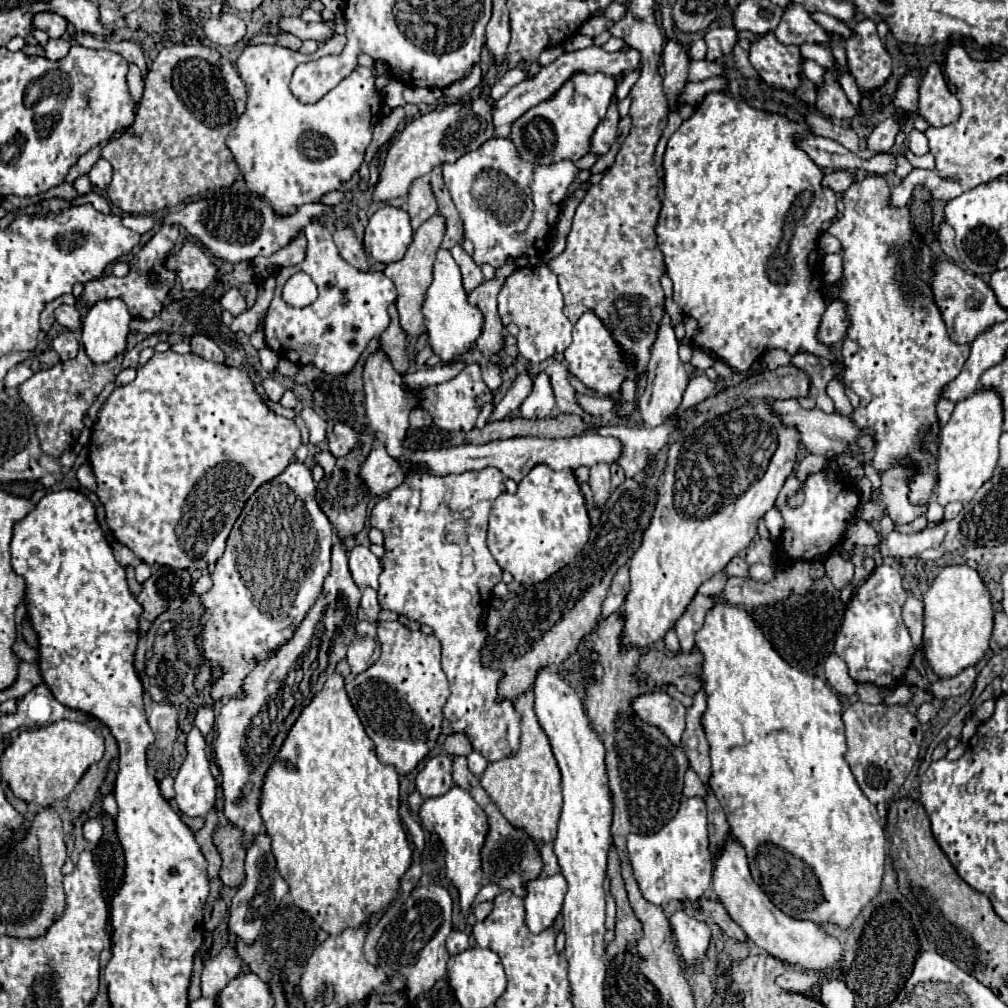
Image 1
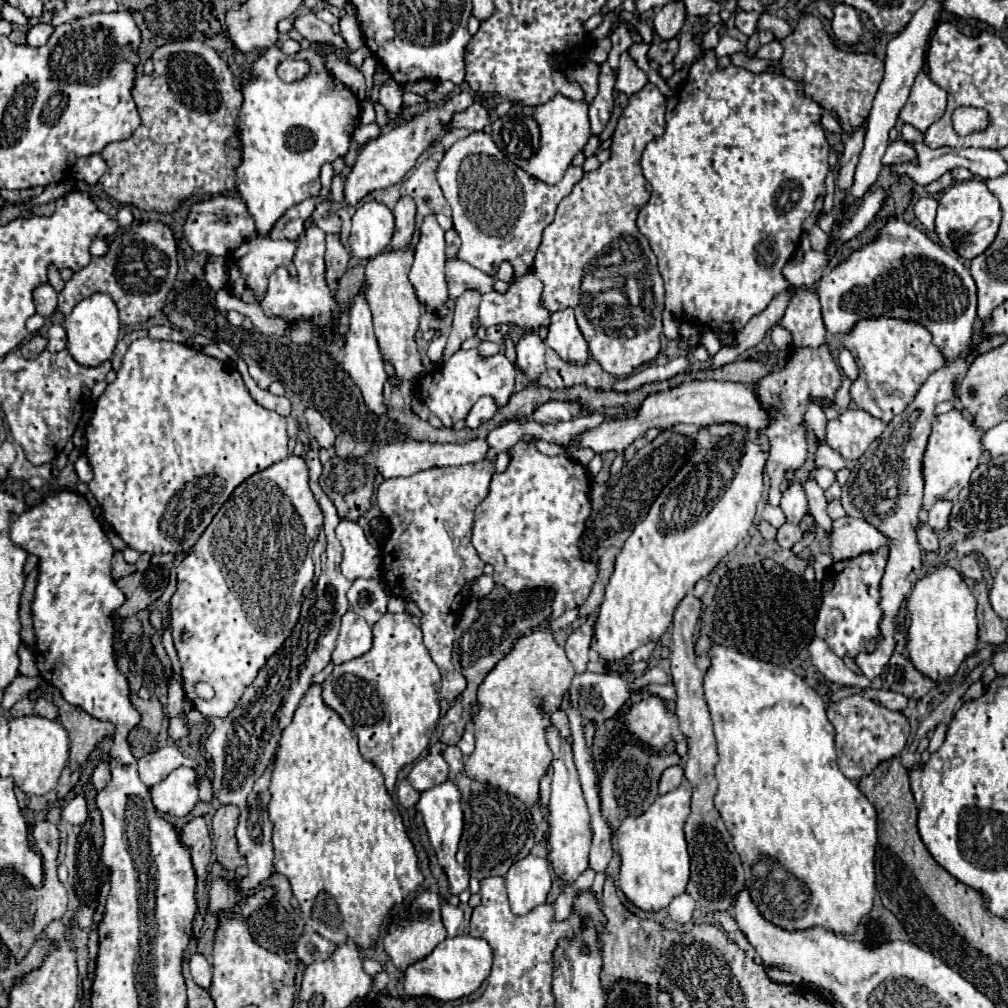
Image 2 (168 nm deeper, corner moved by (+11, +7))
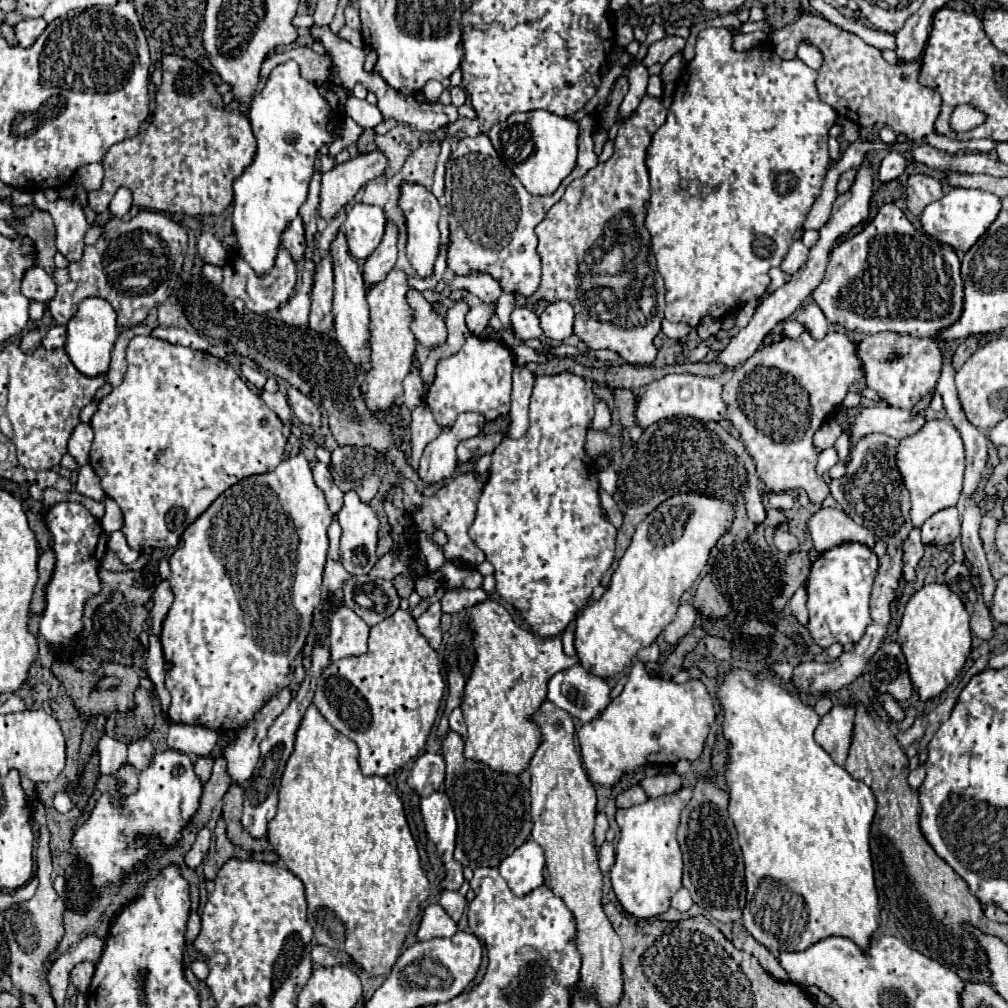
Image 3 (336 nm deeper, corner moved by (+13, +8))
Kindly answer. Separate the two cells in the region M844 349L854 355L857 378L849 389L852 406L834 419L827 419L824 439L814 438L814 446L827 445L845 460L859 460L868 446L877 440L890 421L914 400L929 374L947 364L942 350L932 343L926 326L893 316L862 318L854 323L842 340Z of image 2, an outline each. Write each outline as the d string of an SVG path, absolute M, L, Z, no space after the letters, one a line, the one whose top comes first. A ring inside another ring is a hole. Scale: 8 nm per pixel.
M884 315L862 318L854 323L850 332L844 335L842 344L844 349L848 349L854 355L858 368L857 378L851 379L849 389L852 406L865 410L887 425L894 416L903 412L906 406L914 400L918 389L921 388L922 383L925 383L928 375L947 364L942 350L932 343L932 336L928 328L910 319L901 320Z
M851 406L847 410L841 411L836 418L827 419L824 439L814 438L813 444L814 446L821 444L830 446L832 450L839 452L845 460L858 461L868 446L882 435L886 427L887 424L884 424L879 418L868 414L865 410Z

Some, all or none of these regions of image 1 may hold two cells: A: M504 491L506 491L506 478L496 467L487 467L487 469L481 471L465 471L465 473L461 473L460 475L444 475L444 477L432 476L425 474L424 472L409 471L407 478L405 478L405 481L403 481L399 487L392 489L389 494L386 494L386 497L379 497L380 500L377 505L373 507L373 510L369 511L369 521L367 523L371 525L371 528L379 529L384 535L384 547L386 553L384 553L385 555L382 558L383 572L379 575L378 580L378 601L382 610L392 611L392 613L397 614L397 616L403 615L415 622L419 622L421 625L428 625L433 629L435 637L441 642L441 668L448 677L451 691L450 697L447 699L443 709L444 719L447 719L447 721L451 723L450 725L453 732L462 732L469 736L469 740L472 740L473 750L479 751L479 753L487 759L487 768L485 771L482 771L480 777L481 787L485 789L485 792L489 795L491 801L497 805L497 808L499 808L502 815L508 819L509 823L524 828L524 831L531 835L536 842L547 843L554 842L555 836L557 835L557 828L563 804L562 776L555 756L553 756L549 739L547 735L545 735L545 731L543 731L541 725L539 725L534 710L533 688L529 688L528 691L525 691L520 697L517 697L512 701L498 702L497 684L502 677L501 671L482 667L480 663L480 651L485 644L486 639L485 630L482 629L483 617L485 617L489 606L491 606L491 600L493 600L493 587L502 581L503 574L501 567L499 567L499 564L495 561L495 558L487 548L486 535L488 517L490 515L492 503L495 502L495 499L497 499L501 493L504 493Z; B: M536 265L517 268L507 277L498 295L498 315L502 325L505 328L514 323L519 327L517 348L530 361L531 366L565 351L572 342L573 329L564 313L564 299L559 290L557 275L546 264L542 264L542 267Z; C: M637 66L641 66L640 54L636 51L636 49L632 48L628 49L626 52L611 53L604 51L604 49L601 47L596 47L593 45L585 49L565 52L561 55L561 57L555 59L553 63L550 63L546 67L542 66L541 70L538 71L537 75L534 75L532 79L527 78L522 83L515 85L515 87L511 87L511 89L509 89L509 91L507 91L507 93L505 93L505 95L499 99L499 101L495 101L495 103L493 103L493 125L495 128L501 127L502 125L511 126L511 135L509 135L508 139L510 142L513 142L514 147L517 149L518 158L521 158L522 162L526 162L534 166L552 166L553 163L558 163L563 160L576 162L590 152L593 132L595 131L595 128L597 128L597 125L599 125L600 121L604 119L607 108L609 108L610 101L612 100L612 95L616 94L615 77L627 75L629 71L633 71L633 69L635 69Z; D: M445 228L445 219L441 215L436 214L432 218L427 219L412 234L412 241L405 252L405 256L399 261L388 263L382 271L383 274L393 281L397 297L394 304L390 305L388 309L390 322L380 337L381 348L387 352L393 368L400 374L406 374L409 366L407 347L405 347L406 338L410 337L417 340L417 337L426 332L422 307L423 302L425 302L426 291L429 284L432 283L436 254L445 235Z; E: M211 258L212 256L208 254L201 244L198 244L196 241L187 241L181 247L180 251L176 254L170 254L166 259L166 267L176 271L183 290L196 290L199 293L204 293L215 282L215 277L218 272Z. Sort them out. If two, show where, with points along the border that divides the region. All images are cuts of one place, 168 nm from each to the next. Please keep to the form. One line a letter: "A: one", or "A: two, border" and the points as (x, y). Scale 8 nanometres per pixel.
A: two, border (512, 701), (514, 709), (519, 716), (520, 737), (517, 748), (510, 754), (488, 762)
B: one
C: two, border (614, 78), (602, 72), (577, 72), (551, 96), (529, 108), (511, 125)
D: two, border (395, 304), (398, 323), (406, 337)
E: one

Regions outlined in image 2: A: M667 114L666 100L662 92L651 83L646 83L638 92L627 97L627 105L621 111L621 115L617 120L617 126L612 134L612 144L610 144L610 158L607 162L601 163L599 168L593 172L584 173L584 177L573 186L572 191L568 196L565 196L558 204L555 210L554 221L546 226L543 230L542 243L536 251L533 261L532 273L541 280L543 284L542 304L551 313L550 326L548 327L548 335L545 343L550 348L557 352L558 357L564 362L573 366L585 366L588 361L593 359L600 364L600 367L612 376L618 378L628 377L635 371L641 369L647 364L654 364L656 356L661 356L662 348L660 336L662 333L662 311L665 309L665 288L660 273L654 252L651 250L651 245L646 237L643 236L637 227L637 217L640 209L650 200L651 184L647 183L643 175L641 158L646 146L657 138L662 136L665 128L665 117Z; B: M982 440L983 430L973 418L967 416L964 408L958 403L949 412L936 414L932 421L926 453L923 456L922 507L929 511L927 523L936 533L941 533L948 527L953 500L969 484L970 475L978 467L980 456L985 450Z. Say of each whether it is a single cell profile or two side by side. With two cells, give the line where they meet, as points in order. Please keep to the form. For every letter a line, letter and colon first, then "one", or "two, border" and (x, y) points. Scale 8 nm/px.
A: two, border (551, 314), (566, 307), (570, 307), (574, 311), (575, 320), (586, 341), (591, 358)
B: two, border (952, 501), (949, 499), (939, 499), (929, 510)

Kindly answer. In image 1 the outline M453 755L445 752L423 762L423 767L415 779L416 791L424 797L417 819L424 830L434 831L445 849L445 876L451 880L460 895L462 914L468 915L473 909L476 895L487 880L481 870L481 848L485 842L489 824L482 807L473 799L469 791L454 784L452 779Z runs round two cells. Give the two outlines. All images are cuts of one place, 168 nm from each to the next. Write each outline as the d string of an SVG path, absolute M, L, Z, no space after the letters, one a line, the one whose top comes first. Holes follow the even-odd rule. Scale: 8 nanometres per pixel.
M445 752L423 762L423 767L415 779L416 791L424 797L439 797L454 787L452 779L453 755Z
M454 784L449 791L439 797L424 799L417 819L424 830L434 831L441 839L445 849L445 876L451 880L460 895L462 914L468 915L473 909L476 895L487 880L481 870L481 848L485 842L489 824L487 815L482 807L473 799L469 791Z

